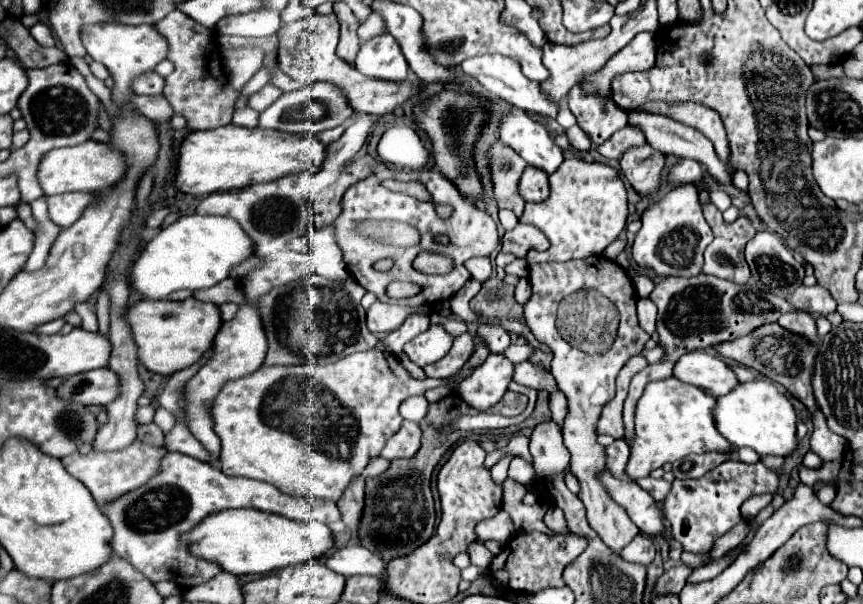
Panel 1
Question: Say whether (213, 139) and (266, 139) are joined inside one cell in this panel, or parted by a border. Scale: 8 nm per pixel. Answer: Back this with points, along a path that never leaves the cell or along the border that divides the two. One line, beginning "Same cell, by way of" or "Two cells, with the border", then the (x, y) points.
Same cell, by way of (237, 142)

